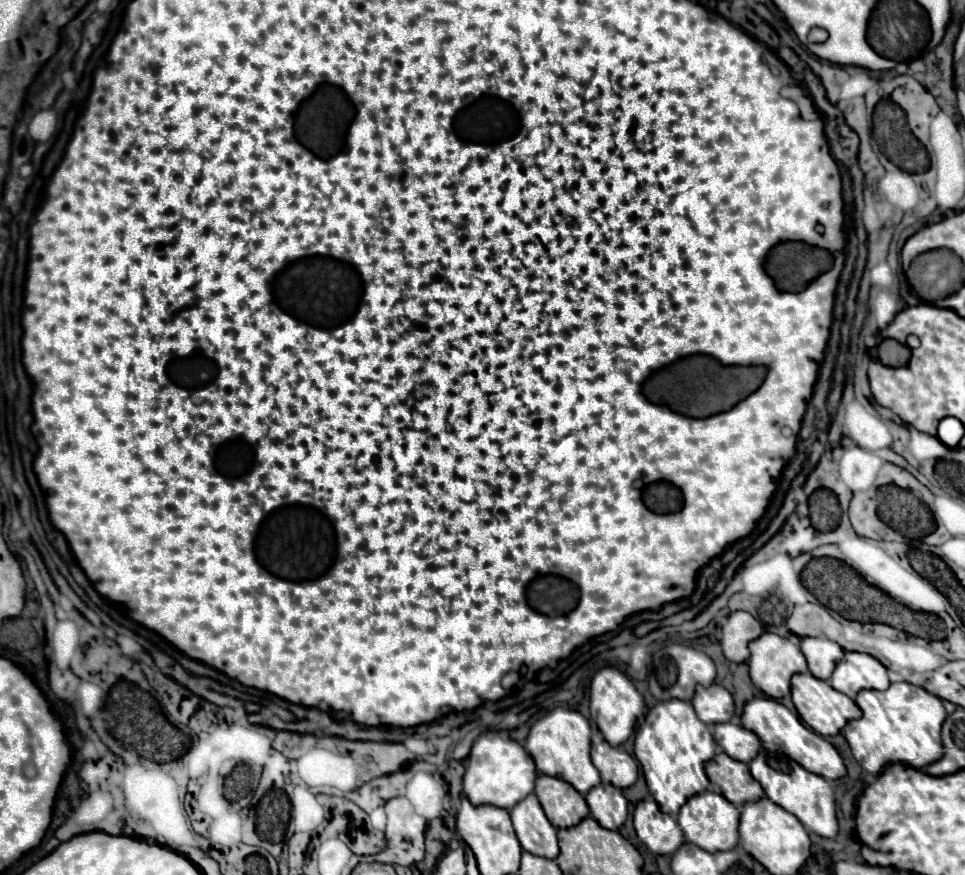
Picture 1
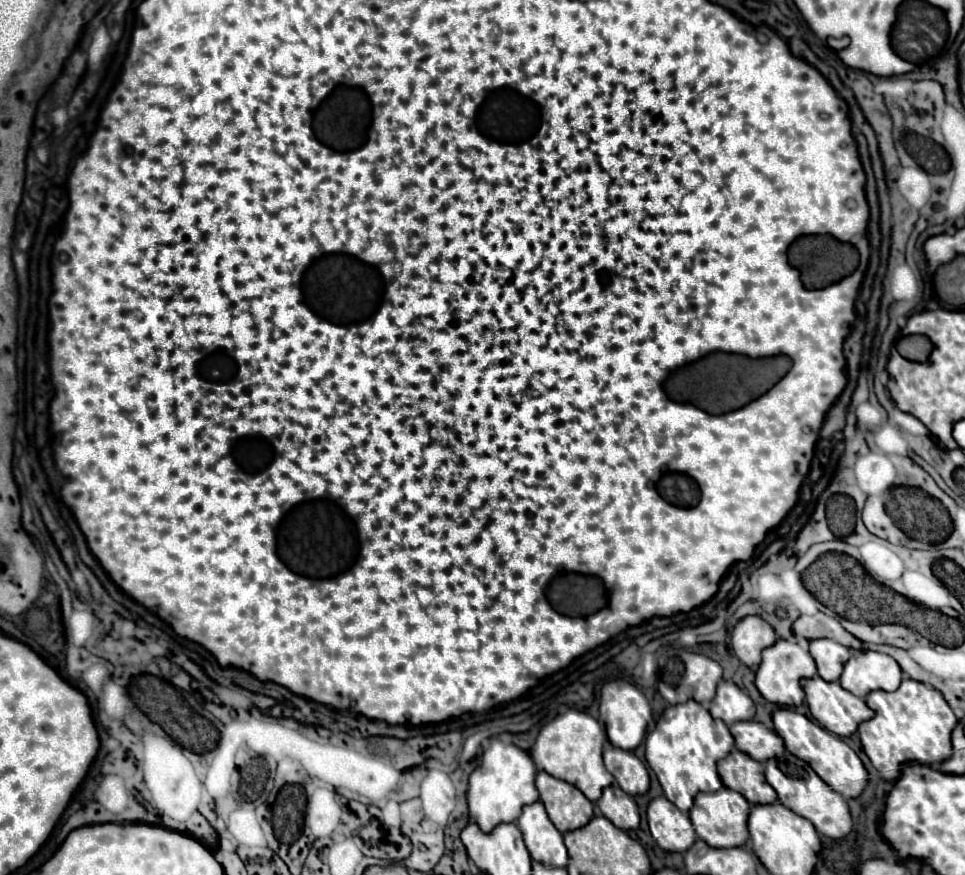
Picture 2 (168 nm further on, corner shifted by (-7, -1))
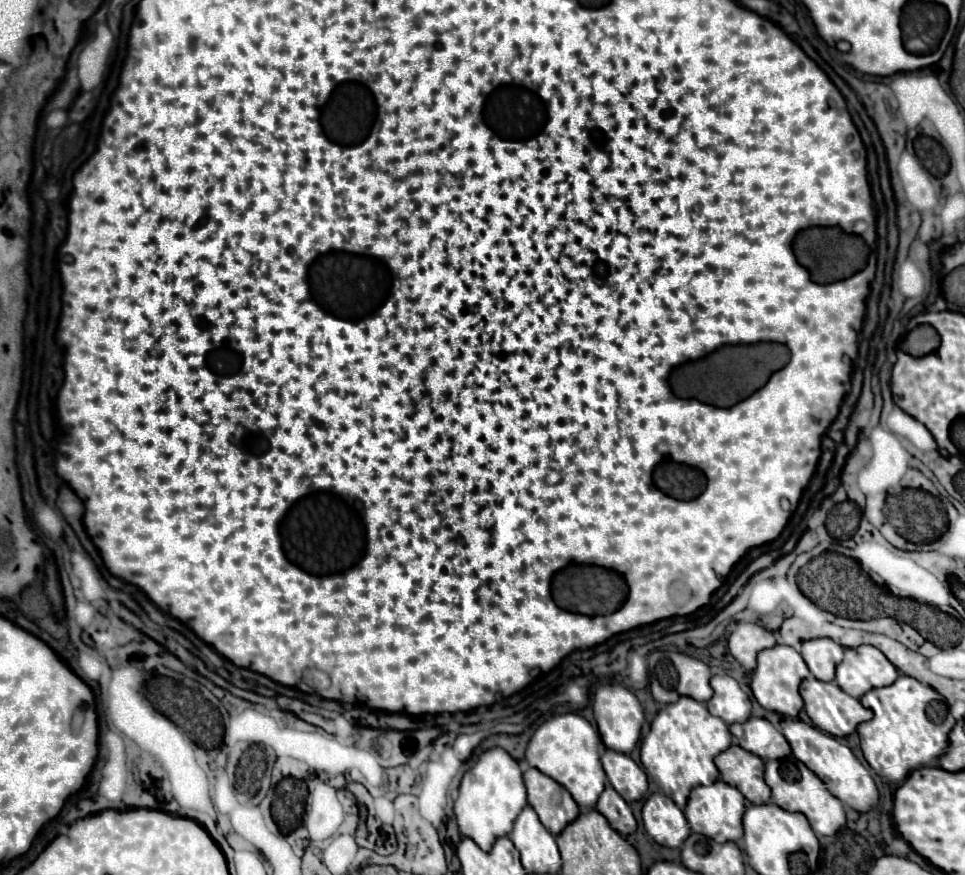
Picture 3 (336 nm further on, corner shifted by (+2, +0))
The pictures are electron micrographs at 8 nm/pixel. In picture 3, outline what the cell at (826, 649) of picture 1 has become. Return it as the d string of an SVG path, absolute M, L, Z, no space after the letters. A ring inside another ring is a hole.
M826 637L810 639L802 643L800 655L816 679L834 681L834 669L844 657L844 647Z

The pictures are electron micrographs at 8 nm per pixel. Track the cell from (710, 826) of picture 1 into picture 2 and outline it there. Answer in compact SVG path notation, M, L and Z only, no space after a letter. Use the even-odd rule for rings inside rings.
M721 788L717 792L699 792L695 796L695 804L689 812L689 818L695 826L695 832L701 840L705 840L709 846L715 848L731 848L731 846L743 846L749 838L747 832L747 816L749 816L749 802L743 798L743 794Z

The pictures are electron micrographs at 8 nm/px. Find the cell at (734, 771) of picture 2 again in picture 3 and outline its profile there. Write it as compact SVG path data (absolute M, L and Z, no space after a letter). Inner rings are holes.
M738 745L714 757L720 779L734 785L750 803L770 803L770 787L764 783L764 761Z

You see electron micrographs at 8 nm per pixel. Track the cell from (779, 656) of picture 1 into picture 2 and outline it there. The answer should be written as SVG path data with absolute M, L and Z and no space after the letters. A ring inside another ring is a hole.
M777 640L773 646L763 650L763 662L757 670L755 684L767 702L779 704L783 708L797 708L805 700L805 692L801 688L801 678L811 678L815 674L817 674L817 668L807 650L803 650L799 644L793 644L787 640Z

